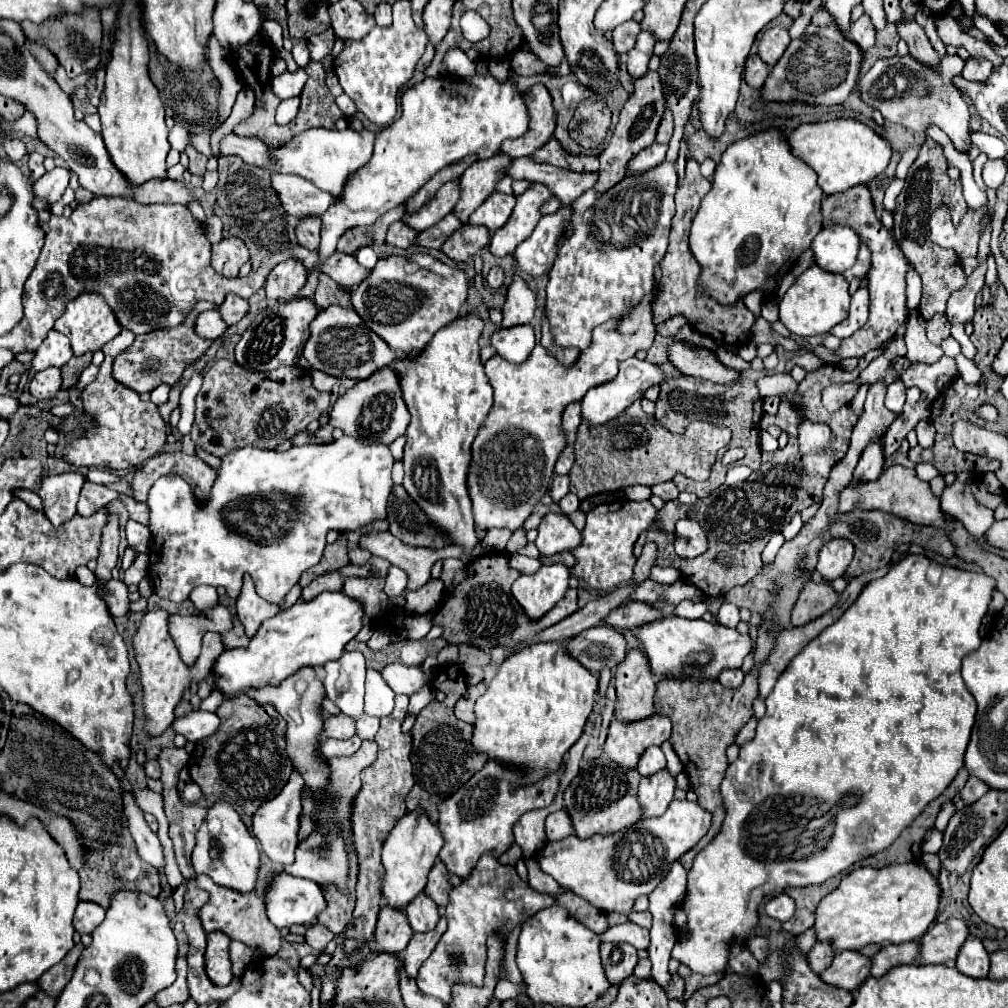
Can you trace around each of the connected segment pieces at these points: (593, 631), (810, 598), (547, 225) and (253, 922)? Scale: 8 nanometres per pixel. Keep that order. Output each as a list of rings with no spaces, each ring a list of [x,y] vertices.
[[[598,625],[582,631],[568,643],[568,655],[572,655],[582,667],[592,673],[604,667],[614,669],[626,657],[626,641],[610,625]]]
[[[808,581],[798,595],[798,603],[794,605],[794,611],[790,617],[790,627],[810,623],[812,619],[830,611],[836,605],[836,601],[838,601],[838,597],[828,583],[818,585],[814,581]]]
[[[562,207],[556,215],[544,215],[530,239],[526,239],[514,253],[516,265],[530,273],[532,277],[540,277],[550,271],[556,253],[558,253],[558,241],[562,237],[562,231],[566,223],[572,217],[570,207]]]
[[[198,875],[198,887],[208,891],[208,895],[210,895],[208,903],[200,909],[200,921],[202,921],[202,927],[204,927],[206,933],[222,931],[230,939],[238,939],[238,941],[246,943],[250,949],[260,949],[266,957],[272,957],[280,951],[280,945],[282,945],[280,931],[270,921],[268,921],[268,927],[266,927],[264,901],[256,893],[254,893],[254,897],[250,897],[250,893],[242,895],[234,889],[218,887],[208,875]]]

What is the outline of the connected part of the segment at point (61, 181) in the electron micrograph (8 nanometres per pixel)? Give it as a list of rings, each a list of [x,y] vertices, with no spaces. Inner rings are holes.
[[[56,167],[54,171],[46,173],[44,177],[40,177],[40,179],[34,183],[36,197],[42,197],[42,199],[48,199],[48,203],[54,203],[54,201],[58,201],[58,199],[62,197],[62,193],[66,191],[68,181],[70,181],[70,169]]]

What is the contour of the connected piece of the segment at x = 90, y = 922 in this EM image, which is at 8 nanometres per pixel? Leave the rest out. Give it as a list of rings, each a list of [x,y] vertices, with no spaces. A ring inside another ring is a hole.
[[[86,901],[78,903],[76,913],[74,913],[74,921],[72,921],[74,931],[78,931],[80,935],[92,933],[102,923],[104,913],[106,911],[100,905],[96,905],[96,903],[86,903]]]

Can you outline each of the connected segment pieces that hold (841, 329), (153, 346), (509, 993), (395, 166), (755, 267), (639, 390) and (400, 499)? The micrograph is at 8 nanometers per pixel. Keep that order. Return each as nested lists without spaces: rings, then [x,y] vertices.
[[[866,287],[858,289],[856,295],[852,297],[852,305],[850,305],[850,315],[838,323],[834,329],[830,329],[830,335],[834,337],[840,337],[840,339],[846,339],[850,337],[854,331],[858,331],[866,321],[868,321],[868,291]]]
[[[200,301],[200,303],[196,303],[194,311],[186,317],[186,321],[182,325],[178,325],[176,329],[152,331],[148,335],[138,335],[134,339],[134,343],[114,359],[114,371],[112,371],[114,379],[120,381],[122,385],[130,387],[136,393],[152,391],[160,383],[166,383],[166,385],[172,387],[176,381],[182,379],[184,369],[190,363],[194,363],[196,359],[200,359],[208,351],[208,347],[212,345],[212,341],[206,341],[206,339],[198,337],[196,331],[194,331],[198,315],[202,311],[208,311],[208,309],[216,309],[216,305],[208,303],[208,301]]]
[[[501,979],[494,989],[493,996],[497,996],[497,999],[502,1002],[508,999],[515,999],[520,993],[525,994],[525,990],[526,985],[523,981],[521,985],[517,985],[506,979]]]
[[[478,59],[478,75],[472,79],[426,77],[422,83],[404,91],[400,119],[396,119],[376,135],[374,155],[370,163],[366,163],[354,175],[350,175],[350,181],[346,181],[342,195],[336,199],[334,205],[330,205],[326,215],[322,215],[322,239],[318,253],[322,257],[332,255],[344,231],[354,229],[358,225],[368,227],[386,211],[406,203],[406,199],[410,199],[410,195],[414,195],[442,167],[458,163],[462,157],[472,153],[476,153],[480,159],[488,159],[500,151],[502,141],[522,137],[526,129],[528,129],[528,111],[522,93],[516,91],[512,81],[498,83],[488,73],[488,65],[484,61]]]
[[[764,131],[730,145],[716,167],[710,193],[702,199],[692,219],[688,243],[700,265],[698,293],[720,305],[734,305],[752,291],[762,291],[764,297],[776,299],[782,277],[794,267],[798,255],[810,247],[814,235],[822,229],[822,197],[824,193],[816,185],[816,173],[790,153],[790,145],[780,131]]]
[[[636,357],[626,359],[626,361],[620,363],[620,371],[612,381],[608,381],[604,385],[598,385],[598,387],[594,387],[586,393],[586,397],[582,399],[582,417],[586,417],[594,425],[606,423],[606,421],[614,419],[616,415],[620,415],[632,401],[642,399],[644,391],[650,385],[658,385],[662,379],[664,379],[664,375],[656,365],[652,365],[648,361],[640,361]]]
[[[396,485],[392,489],[388,505],[388,523],[390,533],[406,545],[432,547],[432,549],[452,545],[450,535],[444,533],[440,527],[436,527],[426,517],[426,513],[422,513],[422,509],[414,503],[414,499],[406,493],[402,485]]]

